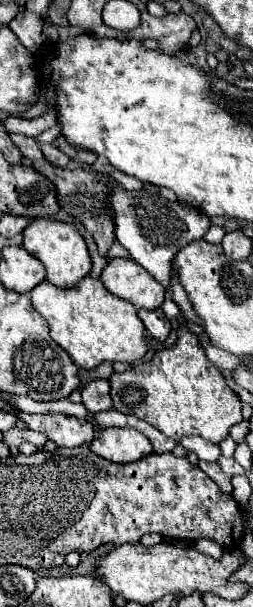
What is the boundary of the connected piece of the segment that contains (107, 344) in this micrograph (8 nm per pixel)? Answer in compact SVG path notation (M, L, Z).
M85 276L73 288L57 288L43 280L31 290L33 308L47 320L51 338L71 356L81 368L95 368L101 362L133 362L147 352L143 322L139 322L137 308L109 294L101 280Z

